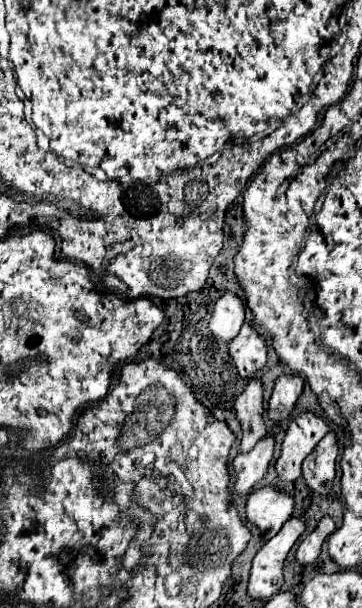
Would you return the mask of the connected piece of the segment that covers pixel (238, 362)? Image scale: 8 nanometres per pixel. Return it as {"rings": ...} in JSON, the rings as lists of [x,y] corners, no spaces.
{"rings":[[[248,323],[242,325],[240,333],[230,341],[230,357],[242,379],[254,377],[266,365],[266,339],[256,333]]]}

